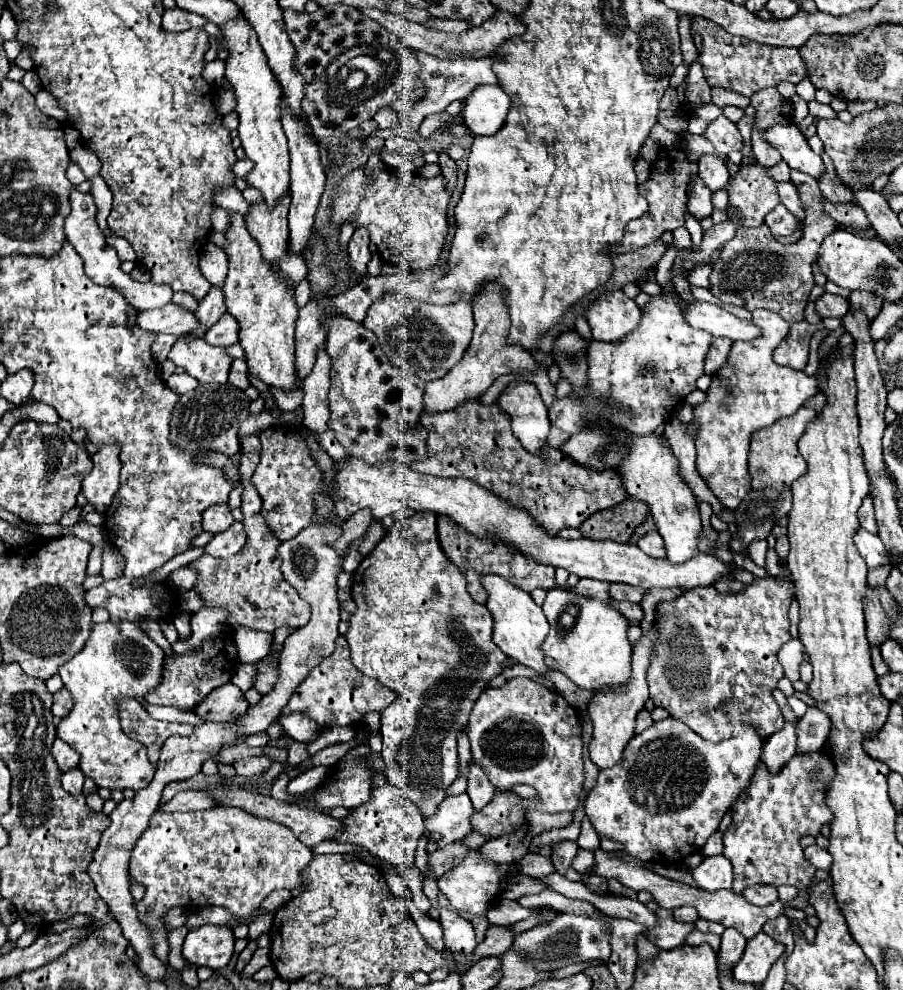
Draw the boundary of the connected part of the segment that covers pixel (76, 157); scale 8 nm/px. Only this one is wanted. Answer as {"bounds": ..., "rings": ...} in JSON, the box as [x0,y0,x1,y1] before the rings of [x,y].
{"bounds":[69,147,101,179],"rings":[[[75,147],[75,149],[69,151],[69,155],[71,155],[71,161],[77,163],[83,169],[83,173],[87,175],[87,179],[91,175],[99,173],[101,161],[99,161],[99,157],[97,157],[97,153],[93,149],[89,149],[89,147]]]}

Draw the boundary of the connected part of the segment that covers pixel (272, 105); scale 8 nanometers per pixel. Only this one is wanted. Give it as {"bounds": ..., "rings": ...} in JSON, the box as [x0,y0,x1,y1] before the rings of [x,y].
{"bounds":[221,19,289,209],"rings":[[[245,19],[223,25],[221,31],[227,39],[229,49],[225,77],[237,95],[235,111],[239,113],[239,139],[247,157],[255,163],[255,167],[247,175],[247,183],[251,187],[257,187],[263,193],[265,203],[273,209],[281,201],[281,197],[289,193],[289,147],[277,109],[281,89],[275,83],[275,77],[269,69],[267,57],[257,41],[257,35]]]}

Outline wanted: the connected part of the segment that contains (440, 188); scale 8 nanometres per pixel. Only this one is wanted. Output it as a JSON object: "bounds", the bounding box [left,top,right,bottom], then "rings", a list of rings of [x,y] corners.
{"bounds":[331,167,451,271],"rings":[[[387,167],[387,171],[375,173],[375,177],[367,181],[365,171],[357,169],[343,179],[339,189],[331,219],[337,223],[353,221],[355,227],[367,227],[385,263],[399,265],[405,271],[421,271],[437,263],[447,235],[447,207],[451,199],[443,175],[425,179],[415,175],[415,171]]]}

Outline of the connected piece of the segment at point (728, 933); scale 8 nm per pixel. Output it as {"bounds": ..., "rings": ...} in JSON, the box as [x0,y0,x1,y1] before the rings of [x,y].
{"bounds":[717,929,747,973],"rings":[[[725,929],[725,933],[721,935],[721,949],[717,953],[721,973],[731,971],[737,965],[737,961],[741,961],[745,945],[747,945],[747,939],[741,937],[741,933],[737,933],[735,929]]]}

